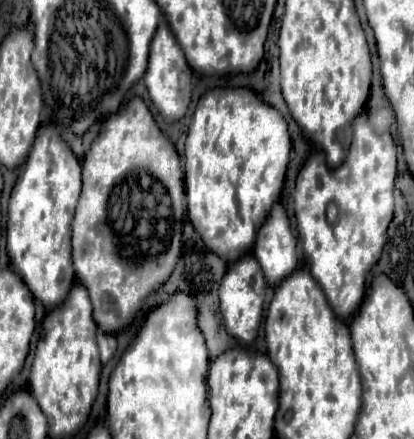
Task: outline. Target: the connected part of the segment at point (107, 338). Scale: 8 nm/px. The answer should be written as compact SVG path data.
M98 331L98 349L100 349L100 359L102 363L110 361L112 355L116 353L116 337L112 333Z

